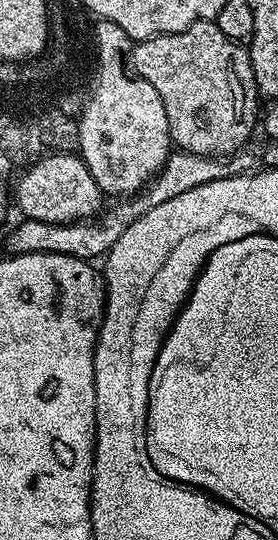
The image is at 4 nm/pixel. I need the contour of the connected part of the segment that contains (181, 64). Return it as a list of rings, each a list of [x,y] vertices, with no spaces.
[[[211,20],[208,22],[197,22],[196,24],[192,24],[188,28],[184,28],[184,32],[176,32],[175,34],[161,34],[160,36],[156,36],[155,38],[149,38],[148,40],[144,40],[143,42],[137,43],[131,49],[128,55],[128,62],[129,65],[132,67],[133,73],[137,74],[138,77],[143,78],[144,80],[148,80],[148,84],[152,84],[152,88],[156,88],[156,92],[160,92],[160,100],[164,100],[164,112],[168,116],[168,128],[170,129],[170,141],[173,143],[177,149],[180,150],[187,150],[188,152],[192,152],[196,156],[208,156],[209,158],[224,158],[227,159],[232,154],[237,154],[239,151],[243,149],[247,145],[246,142],[249,140],[250,137],[254,134],[254,126],[256,130],[256,123],[259,121],[260,118],[260,106],[258,110],[258,102],[260,103],[260,95],[258,92],[258,85],[256,84],[256,76],[252,72],[252,60],[250,59],[250,52],[249,49],[243,43],[240,42],[233,42],[231,38],[228,36],[224,36],[224,32],[220,32],[220,28],[218,27],[217,21]]]

